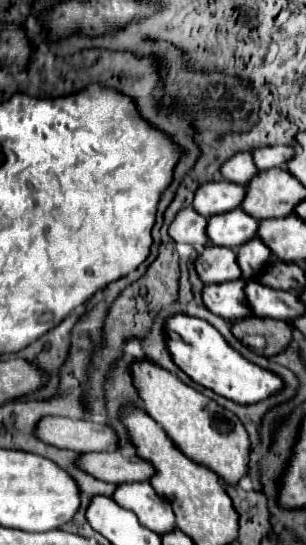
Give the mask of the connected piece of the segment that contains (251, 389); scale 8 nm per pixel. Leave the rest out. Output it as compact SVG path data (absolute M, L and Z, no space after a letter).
M184 313L172 315L164 323L164 337L166 337L166 349L172 357L172 361L198 385L212 389L214 393L242 403L252 405L258 403L278 389L282 389L282 379L250 361L246 361L240 353L236 353L224 337L204 319L190 317Z

